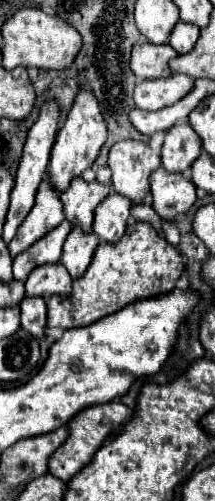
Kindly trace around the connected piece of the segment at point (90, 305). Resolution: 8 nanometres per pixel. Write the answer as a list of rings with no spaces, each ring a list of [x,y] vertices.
[[[131,222],[119,242],[99,244],[85,276],[73,282],[71,296],[47,298],[47,326],[65,330],[89,326],[135,300],[167,294],[175,288],[183,270],[185,262],[175,246],[159,236],[151,224]]]

